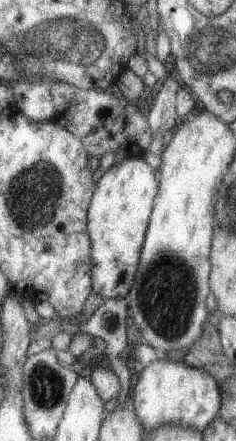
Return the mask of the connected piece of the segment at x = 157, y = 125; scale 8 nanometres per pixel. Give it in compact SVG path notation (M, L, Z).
M169 71L160 90L156 92L154 104L147 117L151 133L156 140L159 140L166 131L175 127L176 118L179 115L175 107L175 100L178 89L182 86L176 75Z

